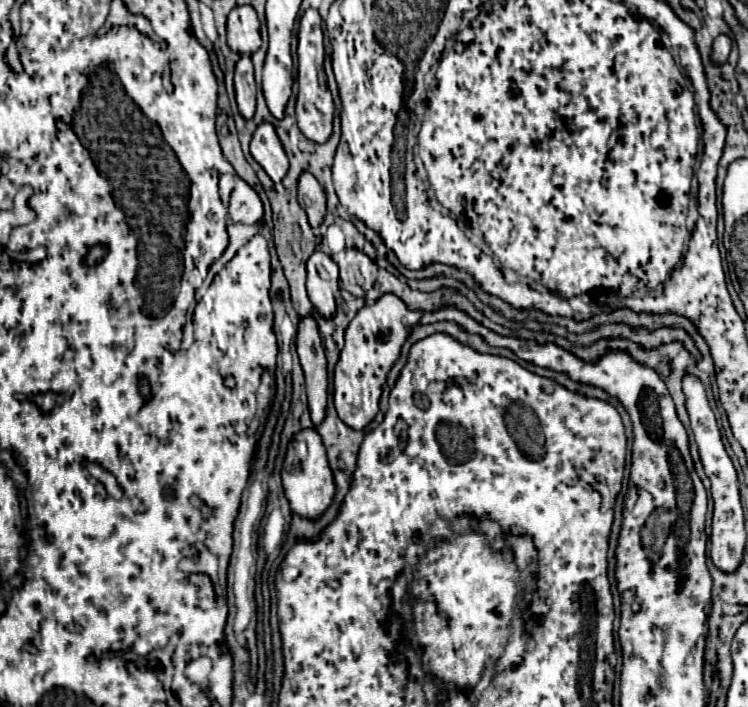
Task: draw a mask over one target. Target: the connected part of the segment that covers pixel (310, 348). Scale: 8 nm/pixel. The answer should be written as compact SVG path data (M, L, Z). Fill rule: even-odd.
M303 318L299 322L297 334L297 354L301 358L301 366L307 380L307 396L309 396L309 412L315 426L319 426L325 418L327 410L327 358L323 350L323 342L319 338L319 330L313 318Z

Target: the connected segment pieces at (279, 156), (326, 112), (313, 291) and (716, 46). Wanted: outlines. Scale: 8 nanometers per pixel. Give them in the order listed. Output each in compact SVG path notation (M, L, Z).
M263 122L255 130L251 140L251 154L265 168L265 172L271 176L273 182L283 180L289 168L289 160L273 124Z
M305 12L299 22L299 48L297 48L297 58L299 58L299 96L297 96L297 122L301 132L317 144L323 144L329 140L333 132L333 98L327 88L327 76L323 70L323 32L321 32L321 16L319 12Z
M315 252L309 262L307 262L307 292L309 292L309 298L315 306L315 310L323 316L323 318L331 318L335 316L335 310L337 310L337 302L335 302L335 296L339 292L339 268L337 264L331 260L331 256L327 256L325 252Z
M719 34L715 38L715 42L713 42L713 54L711 54L713 62L723 64L727 60L727 56L729 56L729 50L731 50L731 38L725 36L725 34Z

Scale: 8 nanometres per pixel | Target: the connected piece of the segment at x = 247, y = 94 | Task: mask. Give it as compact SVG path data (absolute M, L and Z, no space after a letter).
M241 56L241 60L235 66L235 92L237 92L237 104L239 112L245 120L251 120L255 114L255 78L253 78L253 64L249 56Z

